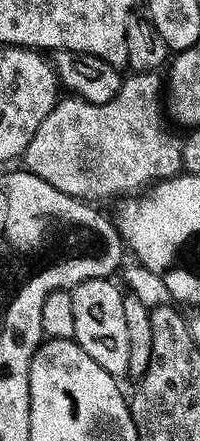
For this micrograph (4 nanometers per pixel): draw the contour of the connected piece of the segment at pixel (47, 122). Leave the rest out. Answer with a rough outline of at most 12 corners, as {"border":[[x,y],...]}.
{"border":[[158,73],[55,107],[22,165],[92,204],[183,170]]}

